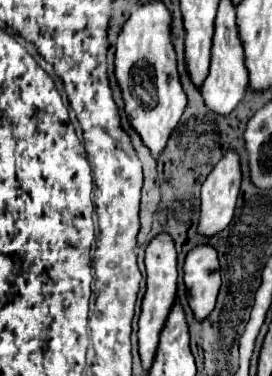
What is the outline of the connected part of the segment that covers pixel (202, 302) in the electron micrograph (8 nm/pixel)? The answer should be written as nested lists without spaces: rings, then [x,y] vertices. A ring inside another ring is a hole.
[[[202,244],[188,252],[184,262],[184,284],[196,320],[206,320],[216,306],[220,290],[220,264],[214,248]]]

